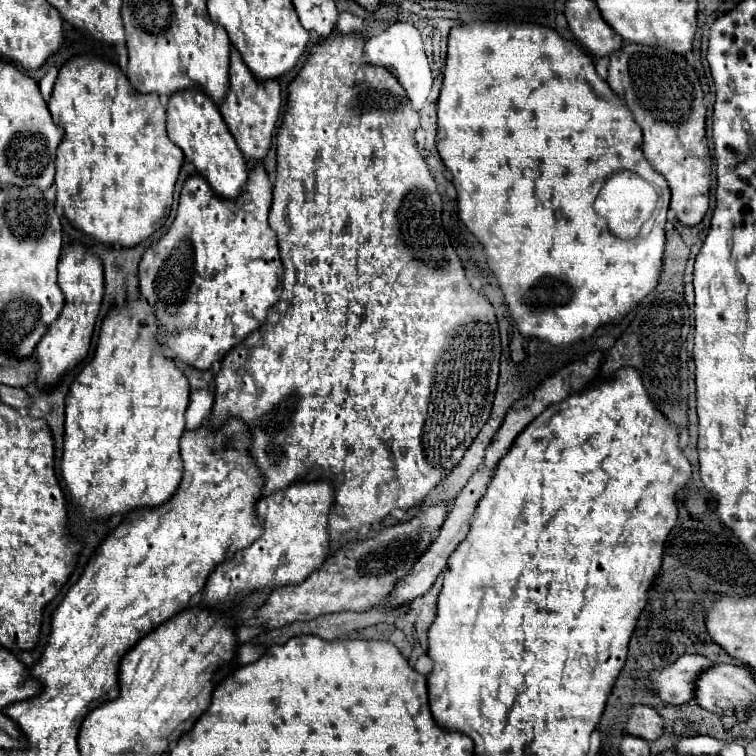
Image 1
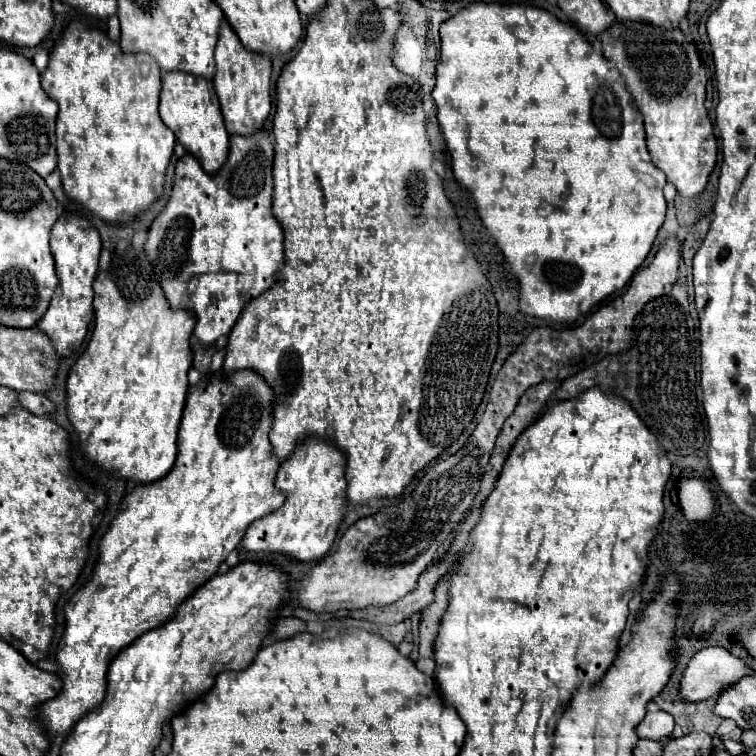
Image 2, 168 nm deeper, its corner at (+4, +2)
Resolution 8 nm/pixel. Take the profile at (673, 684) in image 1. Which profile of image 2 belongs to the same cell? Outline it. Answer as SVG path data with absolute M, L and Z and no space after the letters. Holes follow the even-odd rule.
M704 648L690 658L682 674L678 694L686 702L706 700L748 674L752 672L746 668L746 664L734 658L728 650Z

